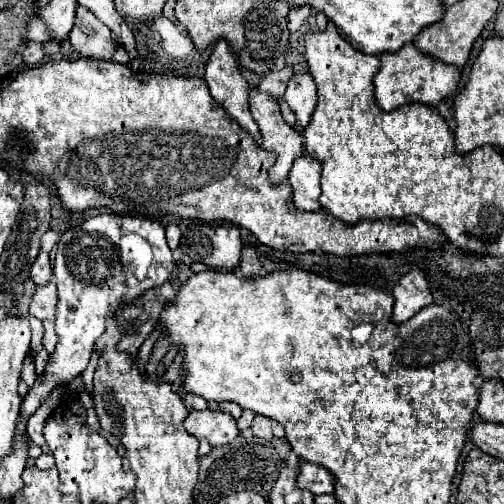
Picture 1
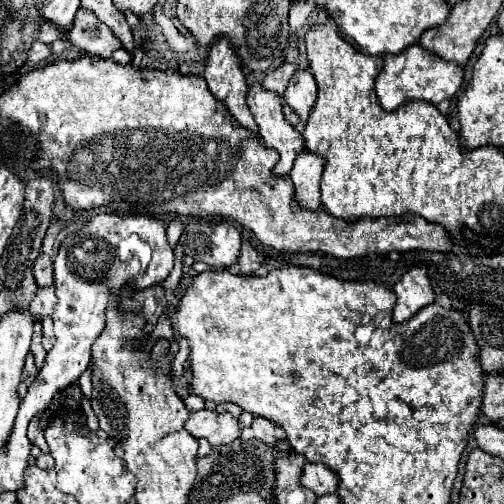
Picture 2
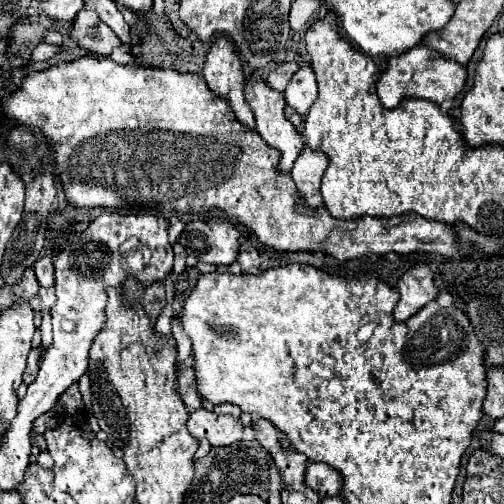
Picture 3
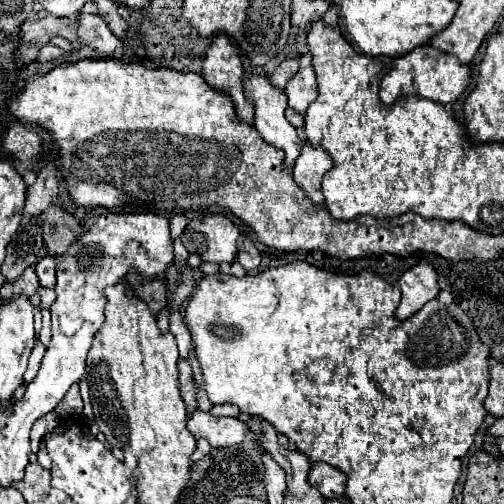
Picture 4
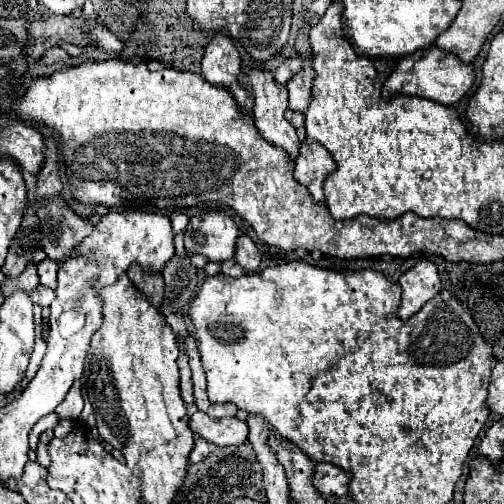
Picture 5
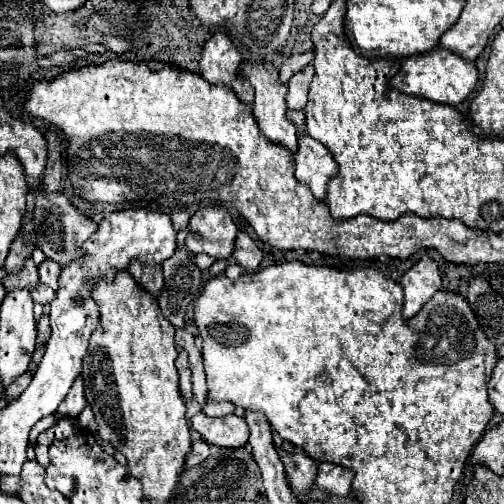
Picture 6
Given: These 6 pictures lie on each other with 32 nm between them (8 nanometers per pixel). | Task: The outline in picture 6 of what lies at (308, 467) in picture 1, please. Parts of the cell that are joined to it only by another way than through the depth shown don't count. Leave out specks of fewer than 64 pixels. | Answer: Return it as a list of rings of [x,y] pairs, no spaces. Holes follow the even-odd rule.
[[[322,462],[322,464],[318,464],[318,474],[316,474],[314,484],[326,494],[348,496],[352,478],[354,478],[352,470],[346,470],[332,462]]]

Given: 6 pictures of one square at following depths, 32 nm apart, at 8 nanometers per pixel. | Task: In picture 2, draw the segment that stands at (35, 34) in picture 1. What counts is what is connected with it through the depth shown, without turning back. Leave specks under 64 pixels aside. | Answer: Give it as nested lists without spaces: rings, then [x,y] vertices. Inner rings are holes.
[[[38,22],[38,28],[36,28],[36,38],[44,44],[52,44],[54,40],[60,40],[62,36],[58,36],[58,32],[54,28],[48,28],[48,24],[42,24]]]

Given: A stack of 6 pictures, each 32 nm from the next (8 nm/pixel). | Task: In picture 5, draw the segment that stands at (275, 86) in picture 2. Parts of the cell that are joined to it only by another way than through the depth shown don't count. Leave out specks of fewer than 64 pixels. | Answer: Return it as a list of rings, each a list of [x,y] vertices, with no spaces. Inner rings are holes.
[[[294,56],[294,58],[284,60],[284,62],[274,70],[274,80],[284,86],[284,84],[302,68],[302,62],[304,62],[304,58],[300,58],[300,56]]]

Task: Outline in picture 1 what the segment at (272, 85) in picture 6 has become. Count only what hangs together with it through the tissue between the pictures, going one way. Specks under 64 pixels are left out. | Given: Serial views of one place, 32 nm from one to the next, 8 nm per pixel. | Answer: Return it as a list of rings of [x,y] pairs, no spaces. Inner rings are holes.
[[[258,90],[250,92],[250,110],[262,132],[262,148],[276,154],[276,164],[268,176],[272,184],[280,184],[288,178],[288,172],[296,158],[304,154],[304,136],[288,126],[280,114],[278,100]]]

